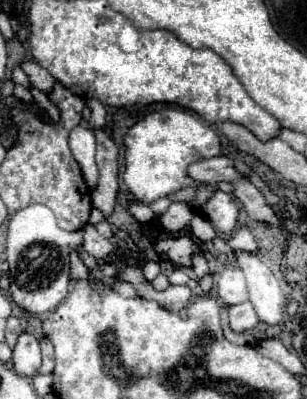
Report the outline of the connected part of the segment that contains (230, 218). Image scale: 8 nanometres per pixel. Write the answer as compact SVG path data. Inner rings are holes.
M215 190L211 198L207 198L201 208L197 208L197 212L211 220L211 224L215 224L217 230L227 236L233 234L239 224L239 200L223 190Z

